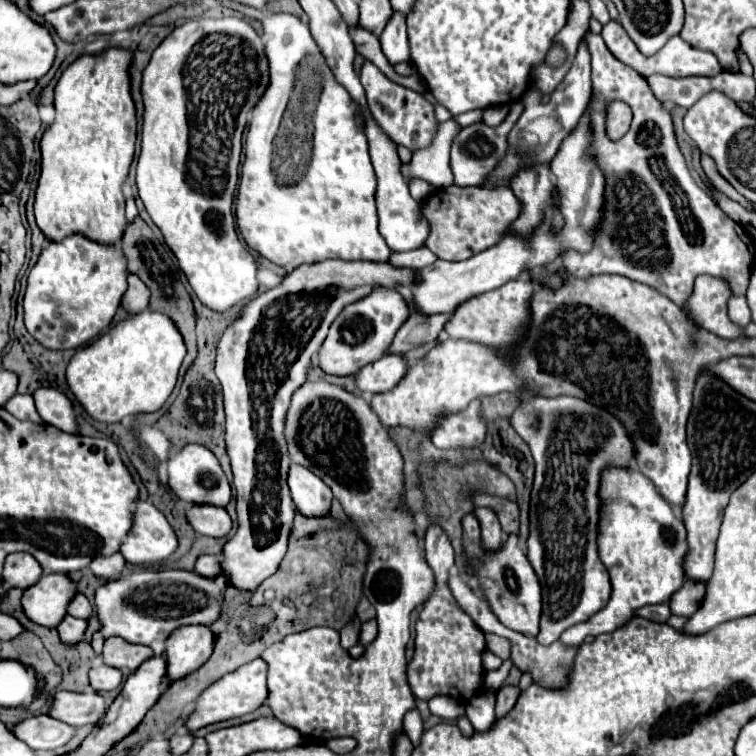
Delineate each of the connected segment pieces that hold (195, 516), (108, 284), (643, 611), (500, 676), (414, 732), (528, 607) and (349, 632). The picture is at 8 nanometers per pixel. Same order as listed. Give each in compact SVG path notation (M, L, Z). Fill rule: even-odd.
M190 506L186 510L186 520L196 534L202 536L228 536L232 530L232 520L224 508L216 506Z
M70 236L66 238L64 242L48 242L48 248L42 250L36 266L32 268L30 276L28 276L28 288L26 288L26 294L24 294L24 326L26 330L32 334L32 338L36 342L40 342L44 348L52 348L52 350L70 350L70 348L78 348L94 338L98 338L102 334L104 328L108 328L112 324L112 318L120 306L120 300L122 300L122 294L126 292L126 258L122 254L122 250L118 246L102 246L102 244L96 244L96 242L90 242L86 238L80 238L80 236Z
M656 604L656 606L646 606L646 608L640 608L638 612L636 612L638 616L642 616L642 618L646 618L646 620L652 620L652 622L666 622L668 618L670 618L670 608L668 608L668 604Z
M506 660L498 670L486 672L486 674L484 674L484 688L488 688L488 690L498 690L500 684L504 682L504 678L508 676L508 670L510 670L510 668L512 668L512 662Z
M412 710L410 714L406 714L406 718L404 718L404 730L408 730L410 742L414 746L418 746L420 744L420 736L422 736L422 720L420 720L418 710Z
M470 513L462 519L464 526L464 550L468 558L478 558L476 564L476 576L480 580L480 586L498 616L498 620L524 636L536 636L538 634L538 622L540 622L540 610L542 610L542 598L540 598L540 582L536 578L536 572L532 570L524 550L518 546L518 536L510 534L498 552L484 552L480 546L480 530L476 528L476 518Z
M356 620L356 624L346 626L340 630L340 646L344 650L348 650L352 644L358 644L358 632L360 632L360 622Z

